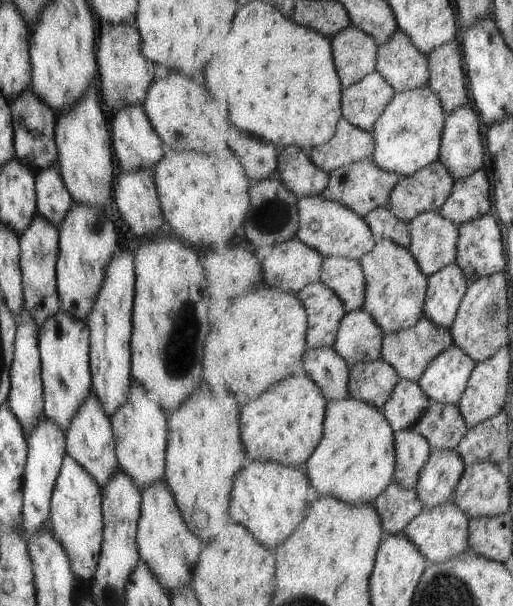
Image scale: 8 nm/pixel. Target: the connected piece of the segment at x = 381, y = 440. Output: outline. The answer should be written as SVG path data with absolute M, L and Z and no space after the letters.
M349 397L342 401L328 402L325 428L325 434L318 449L311 455L304 468L314 493L321 497L338 498L354 507L373 504L390 488L398 469L395 432L390 422L376 406Z

